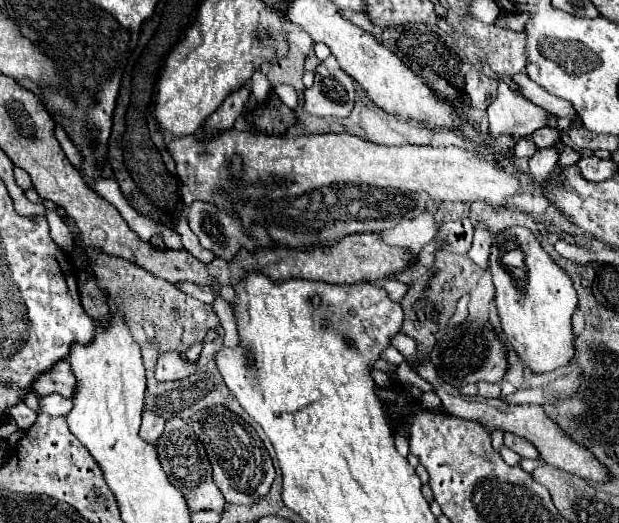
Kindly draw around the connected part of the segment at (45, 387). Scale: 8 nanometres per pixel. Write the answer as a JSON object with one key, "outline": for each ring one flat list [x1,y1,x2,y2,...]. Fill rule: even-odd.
{"outline":[[66,360,58,362,50,372,42,374,38,378,38,382,34,382,34,392,40,396,46,394,62,394,64,398,72,398,74,396,74,378,72,378,72,370,70,364]]}

